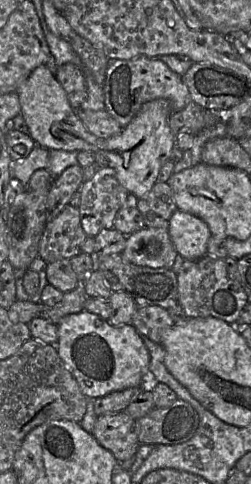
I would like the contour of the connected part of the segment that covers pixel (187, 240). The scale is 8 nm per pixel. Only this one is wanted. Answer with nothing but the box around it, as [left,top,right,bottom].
[168,209,212,260]

